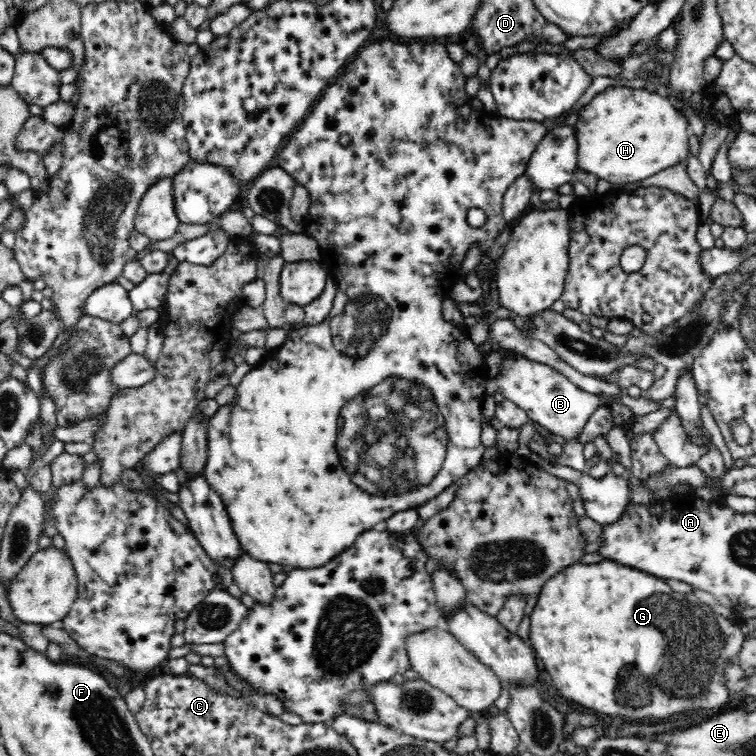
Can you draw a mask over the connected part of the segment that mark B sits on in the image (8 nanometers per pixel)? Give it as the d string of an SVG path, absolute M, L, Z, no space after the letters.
M502 348L498 350L502 357L502 368L498 376L497 385L504 398L517 404L527 413L528 419L537 429L547 436L562 438L570 444L580 438L590 417L594 414L598 406L611 407L614 404L623 404L634 411L634 415L646 415L656 412L658 402L644 401L642 397L632 398L627 391L622 391L619 395L608 395L608 393L590 393L578 388L572 381L563 374L556 372L548 365L534 363L529 359L504 359Z

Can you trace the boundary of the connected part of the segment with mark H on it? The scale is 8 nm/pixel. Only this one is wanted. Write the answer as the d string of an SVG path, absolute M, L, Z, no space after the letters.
M611 86L593 96L581 113L574 126L578 141L578 166L586 172L596 174L611 182L613 190L617 184L636 182L650 176L656 176L678 164L688 164L690 152L690 128L688 117L675 106L667 96L661 96L650 88L629 88L628 86Z

